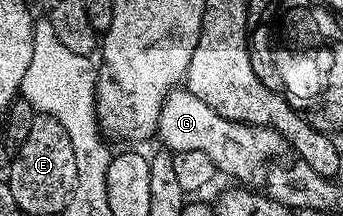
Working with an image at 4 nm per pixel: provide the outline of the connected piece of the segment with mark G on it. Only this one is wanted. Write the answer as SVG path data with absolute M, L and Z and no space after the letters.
M185 87L171 89L162 105L157 140L162 140L167 150L174 153L184 151L204 151L208 159L212 159L215 170L219 174L227 173L235 177L235 182L250 183L254 176L263 172L267 163L283 156L287 152L286 139L274 129L265 129L262 125L247 125L244 122L229 121L217 114L207 103L196 99Z

